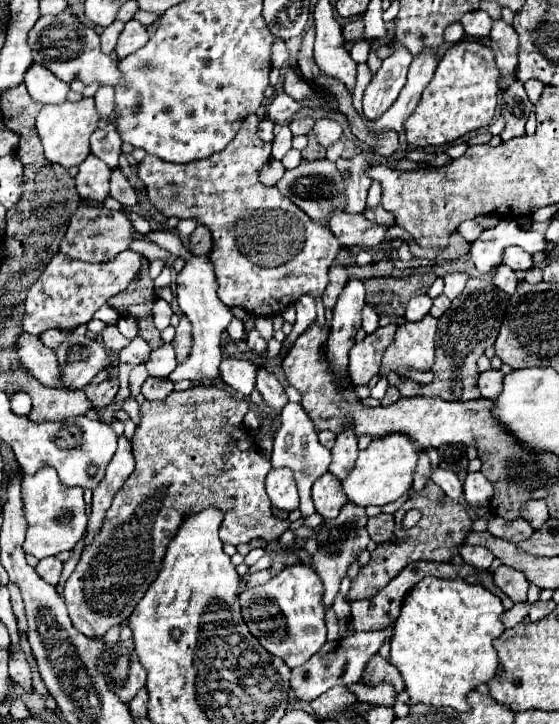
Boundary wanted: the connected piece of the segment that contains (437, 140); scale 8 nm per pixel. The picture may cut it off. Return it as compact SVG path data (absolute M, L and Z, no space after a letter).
M460 40L450 46L438 62L436 74L426 86L416 110L404 120L406 140L412 146L442 146L462 138L468 132L484 128L494 118L498 68L488 46L474 40Z

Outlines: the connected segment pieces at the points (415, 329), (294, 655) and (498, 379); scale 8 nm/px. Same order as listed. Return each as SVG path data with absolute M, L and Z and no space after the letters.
M430 314L418 322L400 324L394 342L388 346L382 358L380 376L388 376L398 368L430 370L434 364L434 336L436 318Z
M294 564L278 572L270 582L244 590L238 598L252 636L258 638L270 654L282 658L288 668L296 668L326 642L324 606L320 602L322 592L324 588L318 574L310 566Z
M486 370L480 374L480 394L484 398L498 398L502 392L502 378L504 374L500 370Z

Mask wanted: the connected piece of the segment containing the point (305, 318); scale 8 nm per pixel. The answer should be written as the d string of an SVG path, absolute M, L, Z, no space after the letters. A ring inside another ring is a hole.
M300 296L298 302L294 304L294 308L296 308L296 312L298 312L298 318L296 318L296 322L294 322L294 328L292 328L290 336L284 340L284 346L286 346L286 348L292 346L294 340L296 340L296 338L314 322L314 318L316 318L316 304L314 304L314 298L310 298L310 296Z

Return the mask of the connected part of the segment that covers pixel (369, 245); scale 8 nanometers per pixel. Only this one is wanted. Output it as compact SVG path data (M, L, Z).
M336 210L328 226L344 248L358 246L362 250L378 250L386 236L384 226L366 220L364 214L348 214Z

